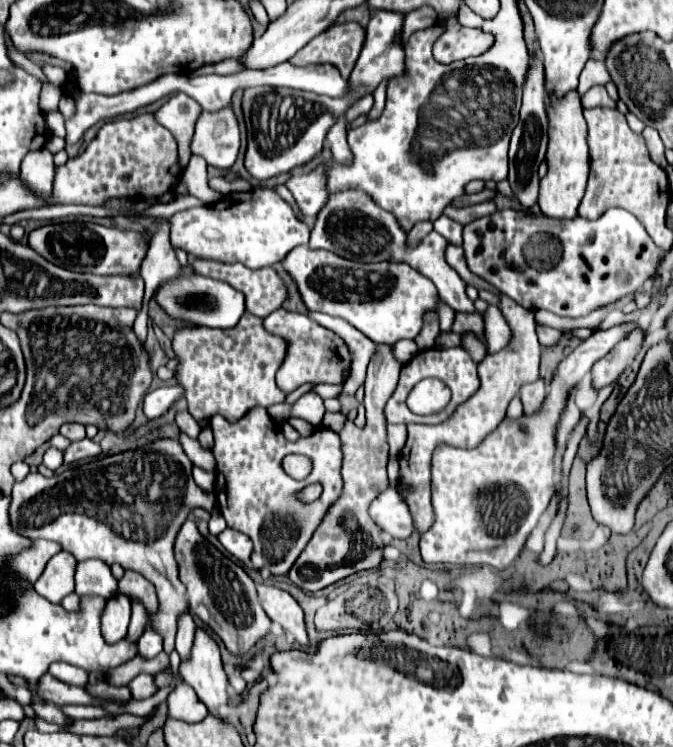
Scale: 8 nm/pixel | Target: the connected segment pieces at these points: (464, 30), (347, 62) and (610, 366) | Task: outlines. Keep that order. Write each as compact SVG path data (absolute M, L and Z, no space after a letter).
M442 13L438 17L438 25L444 29L434 43L434 59L438 63L482 55L494 45L494 35L484 33L482 29L462 27L458 23L458 13Z
M358 23L332 25L320 35L316 35L302 51L298 51L290 61L296 65L310 63L330 63L340 69L344 77L350 77L354 63L360 55L364 43L364 27Z
M636 329L636 333L628 337L628 341L622 341L620 345L616 345L616 349L612 349L612 353L602 357L592 369L592 387L598 391L604 385L612 383L626 369L626 365L632 363L632 359L642 347L642 341L644 341L644 331Z

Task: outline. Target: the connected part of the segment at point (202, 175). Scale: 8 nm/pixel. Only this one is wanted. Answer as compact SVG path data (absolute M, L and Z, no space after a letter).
M192 157L188 167L186 167L186 173L184 173L184 181L186 181L186 187L188 187L188 193L198 197L204 205L206 203L216 203L222 193L212 189L208 185L208 179L206 179L206 161L202 157Z

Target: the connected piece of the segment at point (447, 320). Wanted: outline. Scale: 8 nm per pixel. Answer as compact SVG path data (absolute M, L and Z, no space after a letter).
M444 303L440 305L440 331L442 333L450 333L454 325L454 313L452 309L448 309Z

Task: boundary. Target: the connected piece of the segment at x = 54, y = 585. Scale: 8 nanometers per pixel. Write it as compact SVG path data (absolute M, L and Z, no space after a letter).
M66 551L56 553L48 561L40 579L36 581L34 585L36 593L46 597L50 603L60 605L60 601L74 591L74 581L72 581L74 569L76 569L76 559L70 553Z

